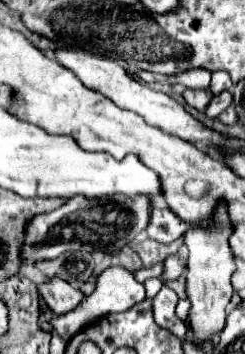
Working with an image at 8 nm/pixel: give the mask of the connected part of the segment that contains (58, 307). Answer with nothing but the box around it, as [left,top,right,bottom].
[39,278,85,314]

